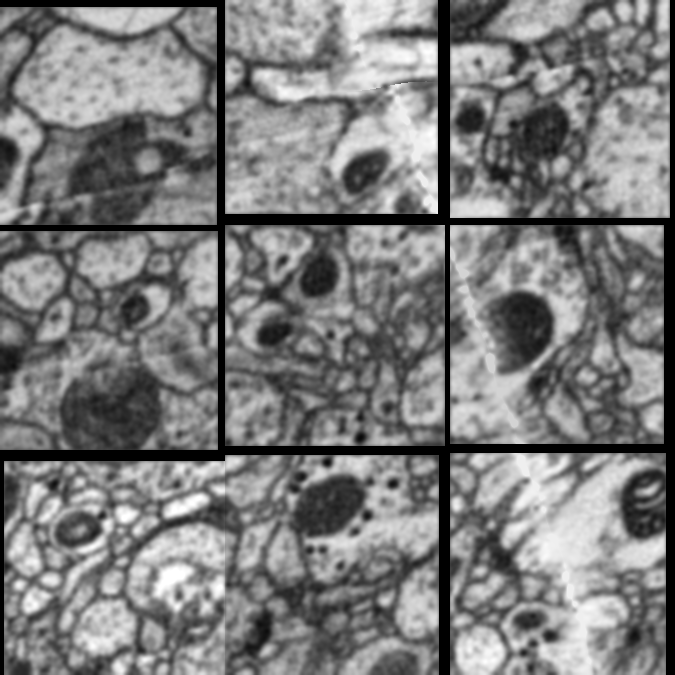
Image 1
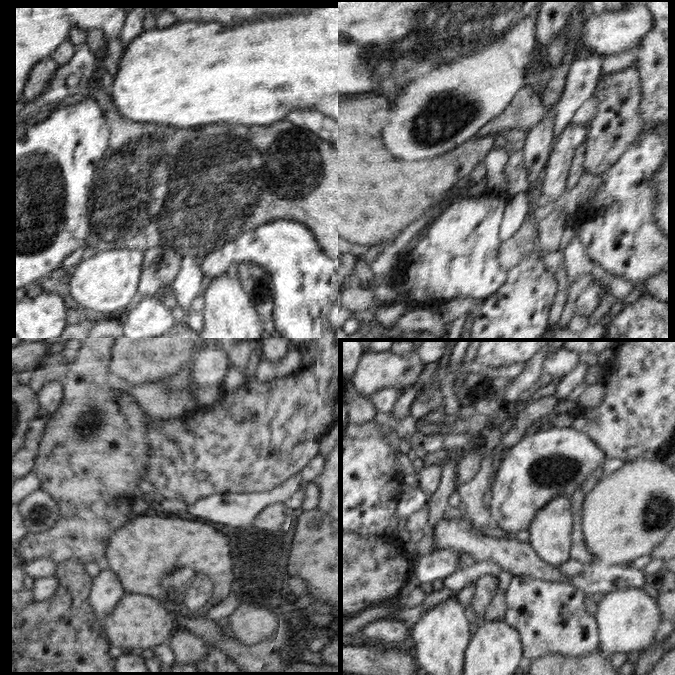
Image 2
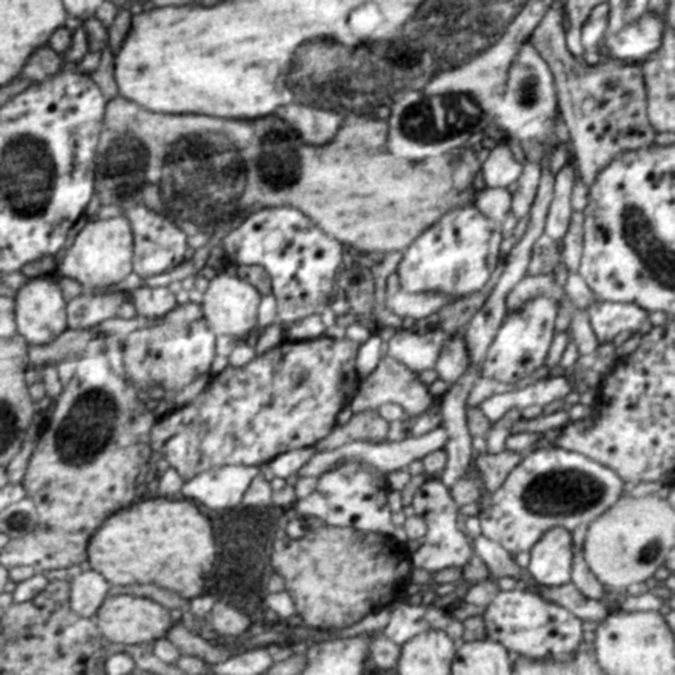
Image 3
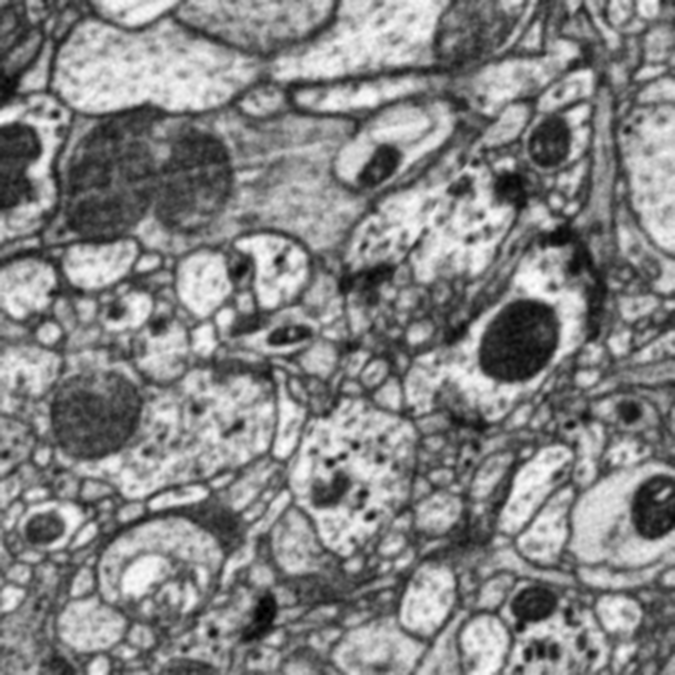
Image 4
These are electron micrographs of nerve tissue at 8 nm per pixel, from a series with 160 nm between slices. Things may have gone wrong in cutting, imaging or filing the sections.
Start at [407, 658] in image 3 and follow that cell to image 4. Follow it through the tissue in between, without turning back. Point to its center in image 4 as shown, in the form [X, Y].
[428, 601]

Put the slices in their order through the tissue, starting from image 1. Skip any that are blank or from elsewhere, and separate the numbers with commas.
1, 4, 2, 3

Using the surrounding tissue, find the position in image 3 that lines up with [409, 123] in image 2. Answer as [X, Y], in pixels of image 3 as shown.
[399, 130]

